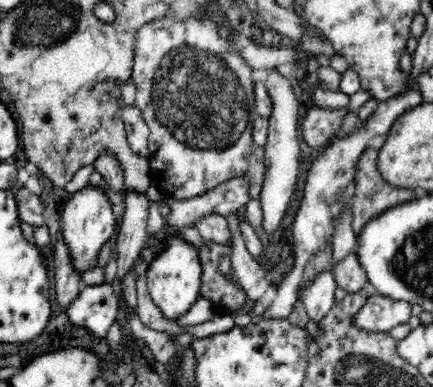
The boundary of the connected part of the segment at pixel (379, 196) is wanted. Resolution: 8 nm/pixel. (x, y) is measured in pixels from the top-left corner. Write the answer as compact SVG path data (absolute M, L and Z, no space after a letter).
M368 147L356 161L356 175L352 189L352 227L355 233L373 217L403 202L417 199L413 189L391 187L385 183L376 168L378 151Z

